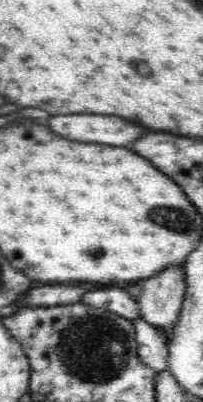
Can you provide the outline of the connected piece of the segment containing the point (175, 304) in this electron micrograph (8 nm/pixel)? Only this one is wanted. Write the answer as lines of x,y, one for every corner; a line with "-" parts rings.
174,264
170,270
162,270
142,284
142,293
136,299
140,317
156,328
167,332
168,342
172,338
174,322
184,306
186,296
186,273
184,264

